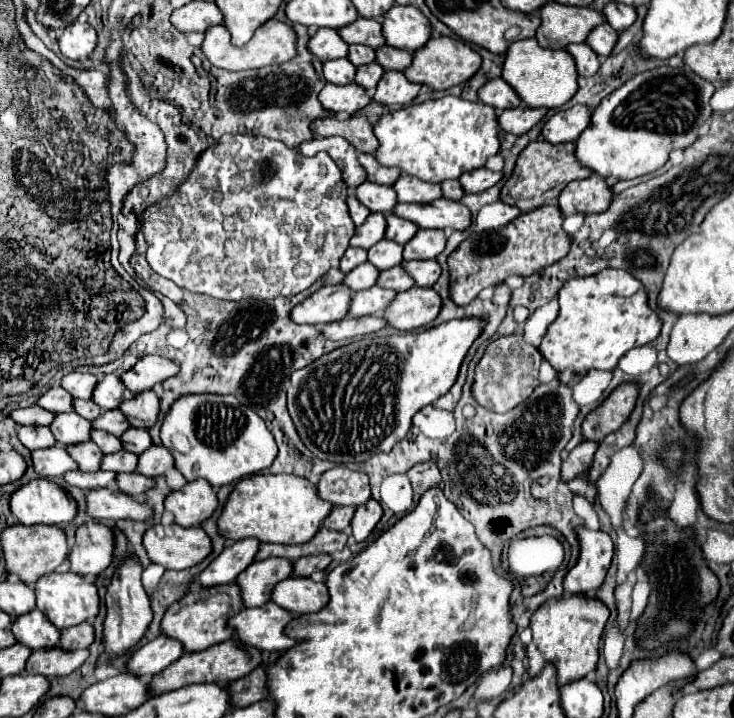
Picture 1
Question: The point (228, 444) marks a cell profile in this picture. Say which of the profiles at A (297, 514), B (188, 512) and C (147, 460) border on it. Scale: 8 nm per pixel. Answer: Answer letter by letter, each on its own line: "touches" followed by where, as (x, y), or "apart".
A: touches (250, 475)
B: touches (206, 480)
C: touches (169, 453)

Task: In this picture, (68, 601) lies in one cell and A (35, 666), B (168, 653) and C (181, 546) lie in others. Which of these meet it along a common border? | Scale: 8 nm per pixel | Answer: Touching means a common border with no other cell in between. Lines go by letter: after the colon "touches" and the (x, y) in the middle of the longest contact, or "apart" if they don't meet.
A: apart
B: apart
C: apart

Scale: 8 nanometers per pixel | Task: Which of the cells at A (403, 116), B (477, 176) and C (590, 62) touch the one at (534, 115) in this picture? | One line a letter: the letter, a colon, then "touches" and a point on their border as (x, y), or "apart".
A: touches (498, 124)
B: apart
C: apart

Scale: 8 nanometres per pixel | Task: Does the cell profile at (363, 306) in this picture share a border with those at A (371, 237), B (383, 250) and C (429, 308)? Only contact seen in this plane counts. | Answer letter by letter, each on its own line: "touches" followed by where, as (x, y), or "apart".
A: apart
B: apart
C: touches (389, 304)

